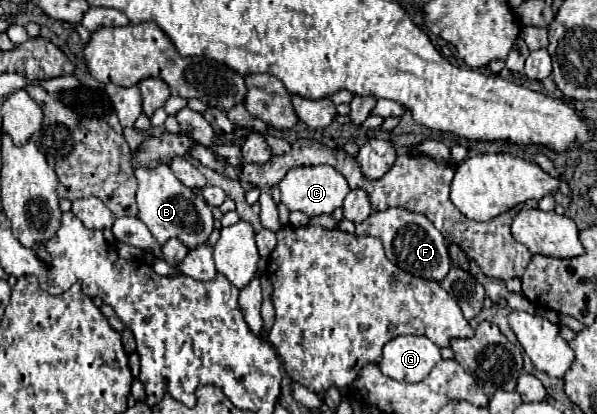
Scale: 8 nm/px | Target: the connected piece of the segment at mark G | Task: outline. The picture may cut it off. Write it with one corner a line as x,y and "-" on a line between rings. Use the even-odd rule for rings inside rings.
396,336
384,346
378,366
394,380
422,382
440,360
440,348
426,336

